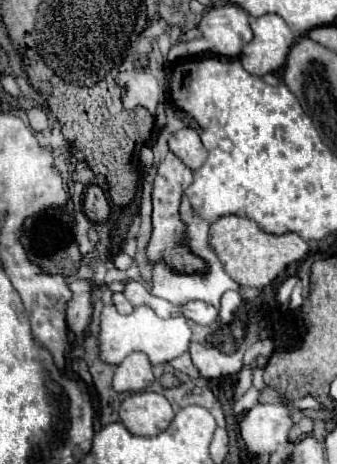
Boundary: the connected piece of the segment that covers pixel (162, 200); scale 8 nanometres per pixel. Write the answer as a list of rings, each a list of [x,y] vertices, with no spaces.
[[[168,152],[166,158],[158,166],[158,174],[154,180],[154,190],[152,190],[152,202],[154,202],[152,228],[154,230],[152,230],[152,240],[148,244],[148,258],[152,262],[166,258],[166,262],[170,262],[170,266],[178,266],[178,270],[202,270],[202,262],[198,262],[198,258],[190,258],[186,250],[178,250],[178,246],[174,246],[174,242],[182,242],[182,222],[178,218],[178,206],[190,182],[192,182],[192,170],[186,168],[178,156]]]

